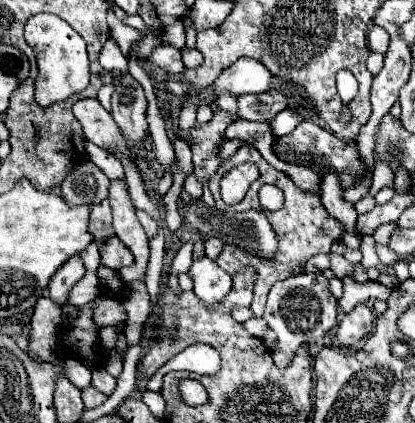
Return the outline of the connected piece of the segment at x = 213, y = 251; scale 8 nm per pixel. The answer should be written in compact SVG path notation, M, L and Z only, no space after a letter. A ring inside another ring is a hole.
M209 237L209 239L205 241L205 255L207 255L211 261L215 261L215 259L221 255L221 251L223 251L223 243L221 243L217 237Z

